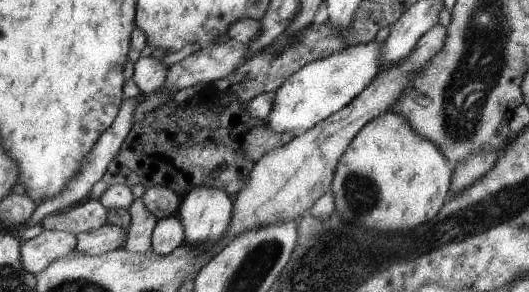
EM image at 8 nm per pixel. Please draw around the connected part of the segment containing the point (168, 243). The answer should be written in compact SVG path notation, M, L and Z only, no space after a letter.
M176 215L157 219L151 232L151 250L164 256L183 242L183 228Z

